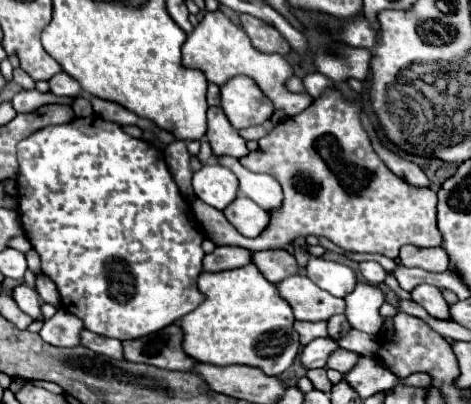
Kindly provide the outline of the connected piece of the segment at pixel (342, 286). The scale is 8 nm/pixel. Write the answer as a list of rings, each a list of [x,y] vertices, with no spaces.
[[[311,256],[307,262],[307,278],[319,288],[327,290],[333,296],[343,298],[357,282],[357,276],[351,268],[339,262],[329,262],[323,258]]]

